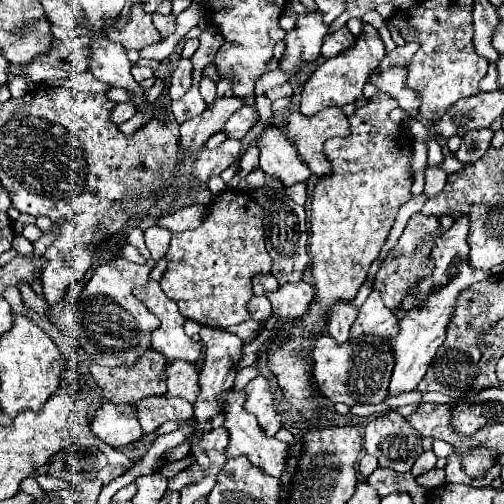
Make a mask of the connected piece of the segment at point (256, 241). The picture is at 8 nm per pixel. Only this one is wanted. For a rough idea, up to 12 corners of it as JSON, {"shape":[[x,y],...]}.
{"shape":[[244,190],[172,232],[160,288],[210,328],[250,320],[270,274],[264,210]]}

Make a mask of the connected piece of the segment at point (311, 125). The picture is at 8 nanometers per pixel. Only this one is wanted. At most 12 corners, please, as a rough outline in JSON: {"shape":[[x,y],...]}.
{"shape":[[340,108],[290,112],[280,128],[316,176],[330,172],[328,138],[350,134]]}

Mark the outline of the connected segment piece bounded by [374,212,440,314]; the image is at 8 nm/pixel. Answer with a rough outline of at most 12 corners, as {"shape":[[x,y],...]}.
{"shape":[[438,216],[408,220],[400,256],[386,256],[374,288],[394,314],[410,288],[432,270]]}

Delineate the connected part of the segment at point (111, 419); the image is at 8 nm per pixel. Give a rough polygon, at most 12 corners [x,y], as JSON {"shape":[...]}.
{"shape":[[104,402],[92,432],[112,448],[142,436],[130,404]]}

